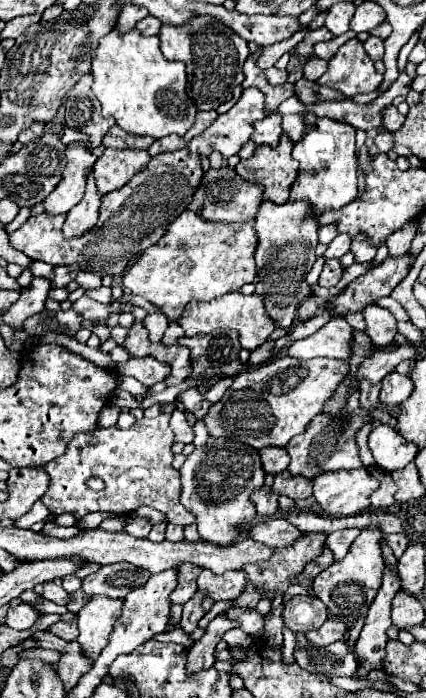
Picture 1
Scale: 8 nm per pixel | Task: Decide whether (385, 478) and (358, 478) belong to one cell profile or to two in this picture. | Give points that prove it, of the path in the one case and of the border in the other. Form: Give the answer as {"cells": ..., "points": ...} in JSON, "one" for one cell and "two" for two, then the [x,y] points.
{"cells":"two","points":[[370,468],[371,475],[373,475],[373,477],[376,477],[380,483],[379,490],[375,491],[370,496],[371,509]]}

